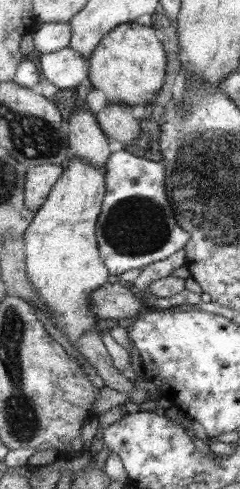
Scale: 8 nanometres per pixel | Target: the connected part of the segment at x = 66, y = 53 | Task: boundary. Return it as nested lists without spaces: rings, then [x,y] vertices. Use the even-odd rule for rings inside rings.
[[[72,47],[39,58],[41,74],[59,89],[71,89],[89,78],[89,59]]]

